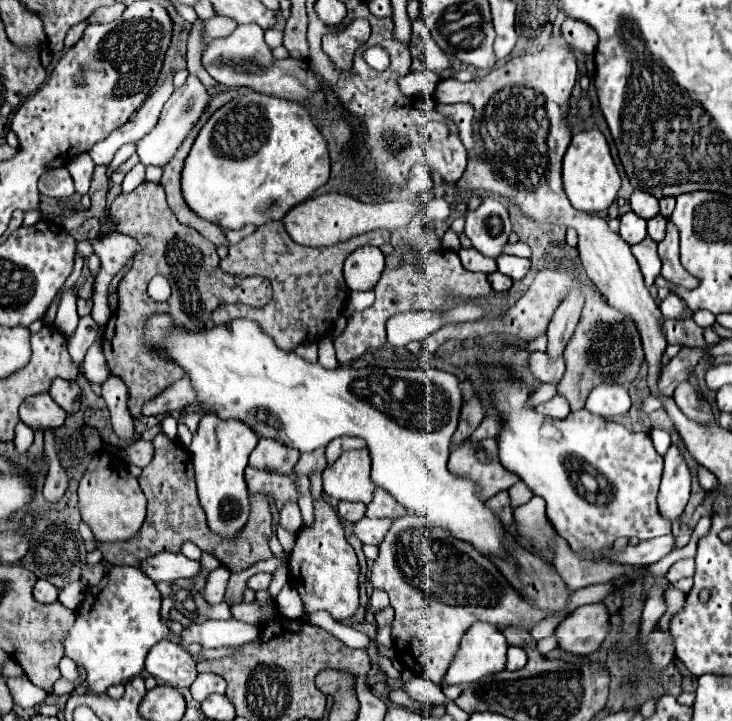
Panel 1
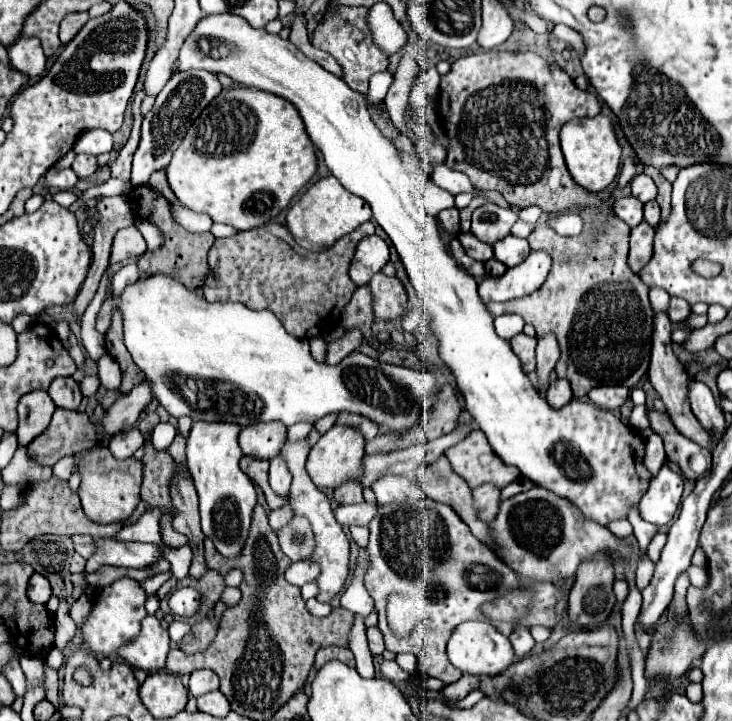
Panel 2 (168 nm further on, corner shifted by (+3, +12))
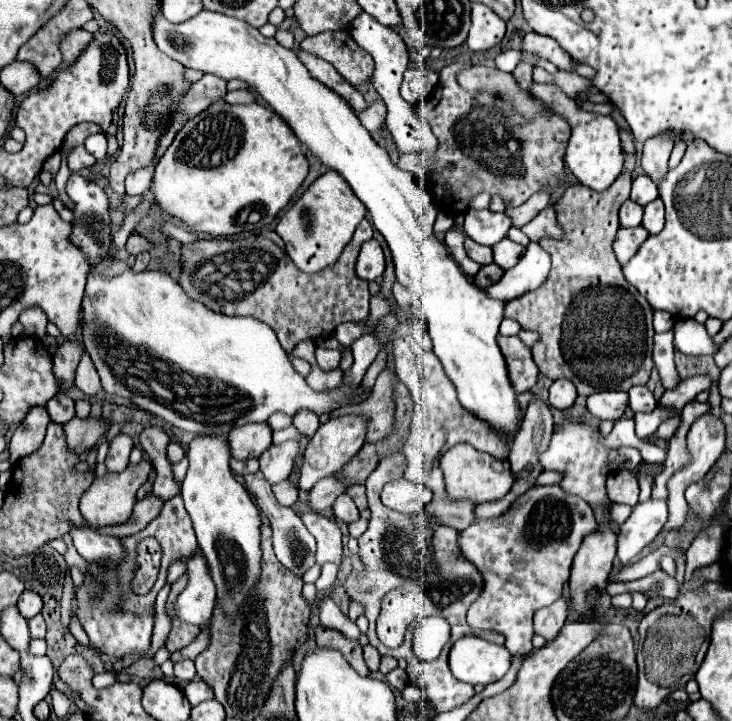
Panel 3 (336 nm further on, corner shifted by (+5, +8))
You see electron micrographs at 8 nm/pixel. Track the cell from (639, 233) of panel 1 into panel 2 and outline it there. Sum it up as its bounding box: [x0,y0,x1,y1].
[614,194,644,228]

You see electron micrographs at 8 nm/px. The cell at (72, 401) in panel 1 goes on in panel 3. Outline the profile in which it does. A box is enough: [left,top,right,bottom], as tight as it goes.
[46,392,74,424]

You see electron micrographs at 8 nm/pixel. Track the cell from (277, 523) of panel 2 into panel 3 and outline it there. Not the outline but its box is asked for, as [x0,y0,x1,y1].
[272,480,298,506]

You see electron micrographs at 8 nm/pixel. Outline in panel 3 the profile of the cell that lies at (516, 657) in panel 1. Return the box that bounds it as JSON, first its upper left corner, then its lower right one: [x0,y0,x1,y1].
[460,484,598,656]

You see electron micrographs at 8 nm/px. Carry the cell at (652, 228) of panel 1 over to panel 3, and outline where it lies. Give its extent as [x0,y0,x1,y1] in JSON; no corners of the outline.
[642,198,664,234]

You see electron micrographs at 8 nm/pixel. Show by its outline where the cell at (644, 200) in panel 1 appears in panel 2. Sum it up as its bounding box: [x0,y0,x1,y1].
[630,174,658,204]

